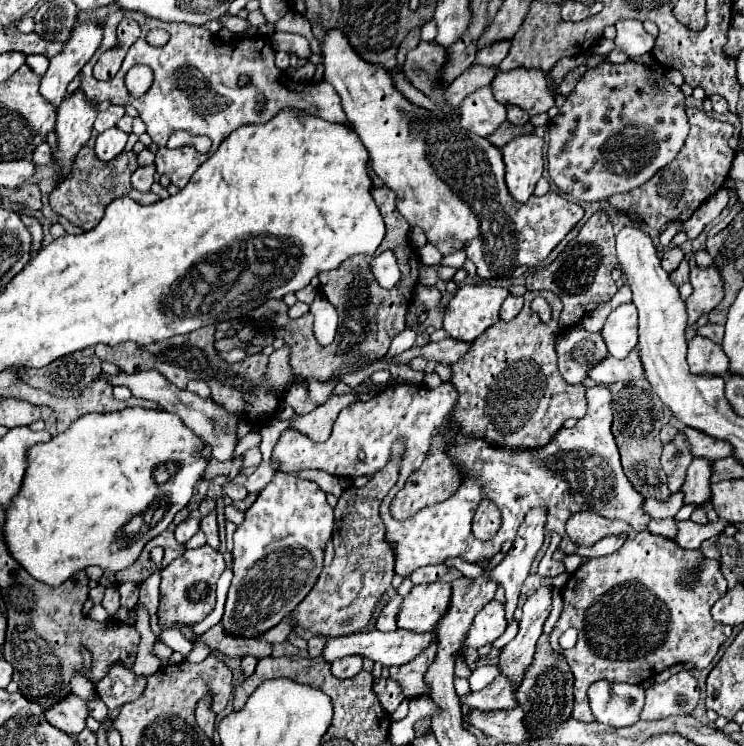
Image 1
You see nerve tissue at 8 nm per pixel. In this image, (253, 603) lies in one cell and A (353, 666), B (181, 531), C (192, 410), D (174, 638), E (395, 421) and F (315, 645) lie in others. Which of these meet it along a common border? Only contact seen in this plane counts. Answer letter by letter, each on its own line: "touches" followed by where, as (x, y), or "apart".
A: apart
B: apart
C: apart
D: apart
E: touches (285, 472)
F: apart

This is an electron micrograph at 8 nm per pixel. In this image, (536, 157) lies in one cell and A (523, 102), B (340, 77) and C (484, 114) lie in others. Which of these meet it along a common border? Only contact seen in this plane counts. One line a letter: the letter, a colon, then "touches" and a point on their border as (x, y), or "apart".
A: apart
B: touches (506, 184)
C: apart

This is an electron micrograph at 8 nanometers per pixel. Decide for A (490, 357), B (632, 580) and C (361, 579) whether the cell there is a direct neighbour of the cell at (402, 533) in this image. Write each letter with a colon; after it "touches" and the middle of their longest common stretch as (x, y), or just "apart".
A: touches (506, 448)
B: touches (611, 553)
C: touches (391, 548)

